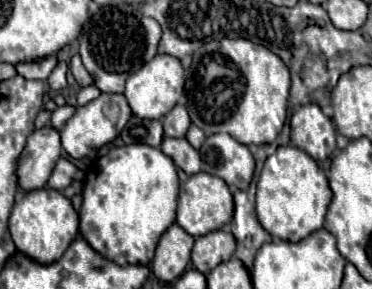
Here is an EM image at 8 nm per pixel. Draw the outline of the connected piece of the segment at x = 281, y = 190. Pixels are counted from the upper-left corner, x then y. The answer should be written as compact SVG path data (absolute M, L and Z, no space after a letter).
M294 145L278 147L264 163L256 185L256 213L262 227L282 241L298 243L322 229L326 207L330 203L330 187L318 163Z

